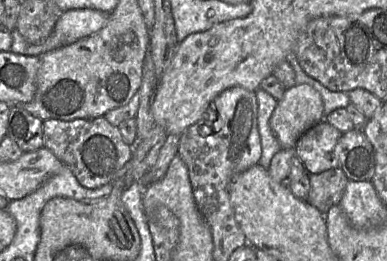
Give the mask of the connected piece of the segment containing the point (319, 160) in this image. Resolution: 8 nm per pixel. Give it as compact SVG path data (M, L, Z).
M325 120L307 130L295 145L295 155L308 174L339 167L336 145L342 132Z

